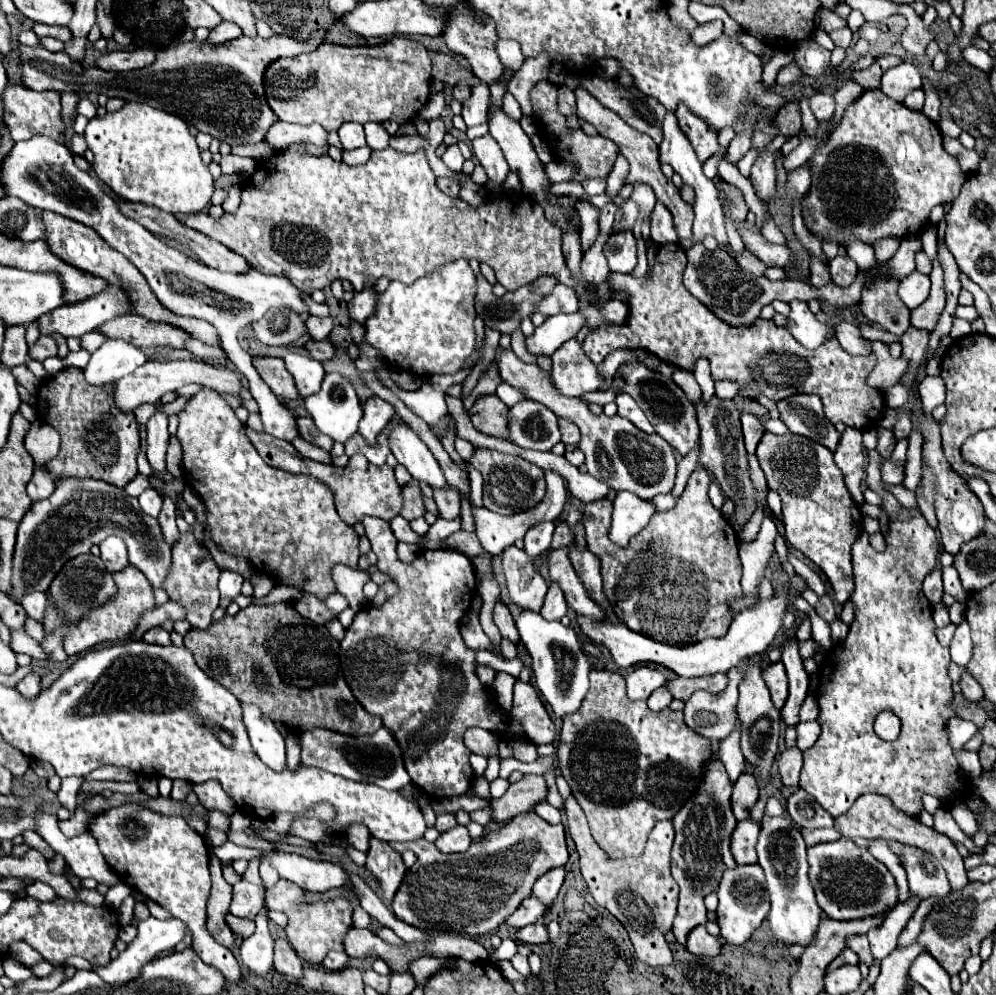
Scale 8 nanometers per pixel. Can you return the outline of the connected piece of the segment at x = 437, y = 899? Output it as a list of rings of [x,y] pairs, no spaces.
[[[536,813],[510,819],[504,827],[472,841],[466,853],[444,855],[426,839],[390,843],[396,851],[414,851],[418,861],[406,871],[392,909],[398,919],[434,933],[466,933],[470,937],[494,931],[530,895],[534,881],[554,867],[564,867],[568,849],[564,827],[550,825]]]

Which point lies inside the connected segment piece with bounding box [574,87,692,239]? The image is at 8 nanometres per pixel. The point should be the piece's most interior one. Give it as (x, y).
(642, 153)

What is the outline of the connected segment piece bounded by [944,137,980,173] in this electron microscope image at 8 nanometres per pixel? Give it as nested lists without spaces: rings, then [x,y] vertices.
[[[944,137],[944,149],[948,153],[952,153],[952,157],[958,159],[962,171],[966,173],[974,173],[978,169],[978,163],[980,163],[980,155],[976,151],[970,151],[966,149],[958,139],[952,139],[952,137]]]

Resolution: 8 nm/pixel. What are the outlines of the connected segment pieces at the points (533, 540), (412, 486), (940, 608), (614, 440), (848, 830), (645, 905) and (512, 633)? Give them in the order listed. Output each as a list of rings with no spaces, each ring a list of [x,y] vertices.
[[[540,523],[532,527],[524,537],[524,551],[528,551],[528,555],[532,557],[544,553],[550,547],[552,533],[554,533],[554,523]]]
[[[410,481],[406,487],[402,487],[402,495],[404,495],[404,507],[400,511],[400,515],[406,521],[412,521],[416,517],[422,517],[426,513],[424,501],[422,501],[422,491],[418,481]]]
[[[942,603],[934,605],[934,607],[932,607],[932,611],[934,611],[934,623],[936,623],[936,627],[944,627],[944,625],[948,625],[948,623],[950,623],[948,609],[946,609]]]
[[[498,347],[496,349],[496,363],[500,369],[502,381],[510,383],[516,389],[524,389],[528,399],[544,403],[560,417],[568,417],[580,427],[582,439],[578,449],[586,457],[586,469],[598,481],[610,485],[614,491],[630,491],[642,499],[652,499],[658,493],[670,493],[674,487],[676,477],[676,457],[672,447],[660,435],[646,435],[638,427],[634,427],[628,419],[614,415],[592,415],[588,405],[580,399],[564,399],[564,395],[556,393],[552,387],[552,379],[548,373],[542,373],[538,365],[528,365],[520,361],[512,351]]]
[[[862,795],[844,815],[840,815],[834,823],[834,829],[840,831],[844,837],[862,837],[862,839],[896,839],[900,843],[906,843],[906,845],[914,845],[926,853],[932,853],[934,857],[938,857],[938,861],[942,863],[942,867],[946,869],[946,875],[948,875],[948,881],[952,885],[952,891],[960,891],[966,883],[968,883],[968,877],[966,877],[966,869],[962,865],[962,857],[958,853],[958,849],[954,847],[952,839],[948,839],[946,835],[922,825],[918,819],[912,819],[912,817],[906,817],[902,811],[896,811],[892,807],[892,801],[890,799],[884,799],[880,795]]]
[[[573,795],[565,802],[565,811],[569,834],[580,855],[580,871],[594,901],[608,909],[624,925],[640,961],[652,967],[672,963],[672,951],[664,939],[664,935],[672,929],[678,905],[678,887],[670,875],[670,851],[674,841],[672,821],[656,823],[642,857],[612,861],[594,843],[586,815]]]
[[[498,601],[496,607],[494,607],[494,623],[496,623],[496,627],[500,629],[502,637],[510,639],[512,643],[518,643],[518,639],[520,639],[520,637],[518,637],[518,629],[516,629],[516,625],[514,625],[514,619],[512,619],[512,615],[510,615],[506,603],[502,603],[502,601]]]

